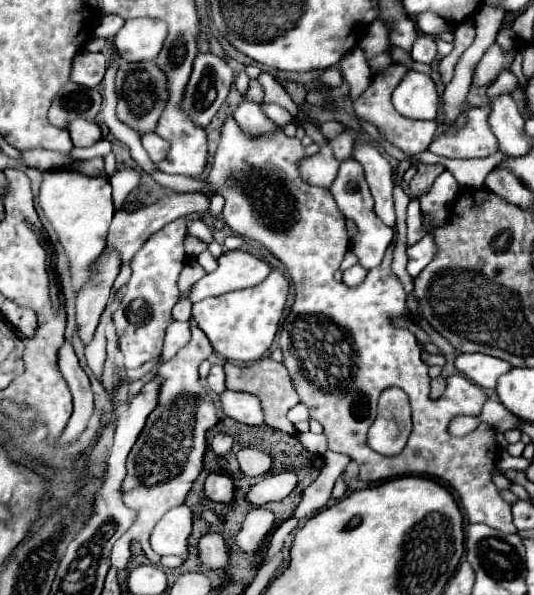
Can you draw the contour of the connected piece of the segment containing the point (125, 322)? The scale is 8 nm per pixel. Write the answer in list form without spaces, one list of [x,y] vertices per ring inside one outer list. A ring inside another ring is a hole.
[[[178,218],[166,224],[166,228],[148,238],[148,242],[134,254],[130,262],[132,278],[126,284],[124,298],[112,316],[116,324],[116,334],[120,338],[118,344],[126,368],[138,368],[144,362],[158,358],[162,352],[164,332],[172,322],[172,308],[178,302],[176,282],[186,260],[184,234],[186,234],[186,218]]]

